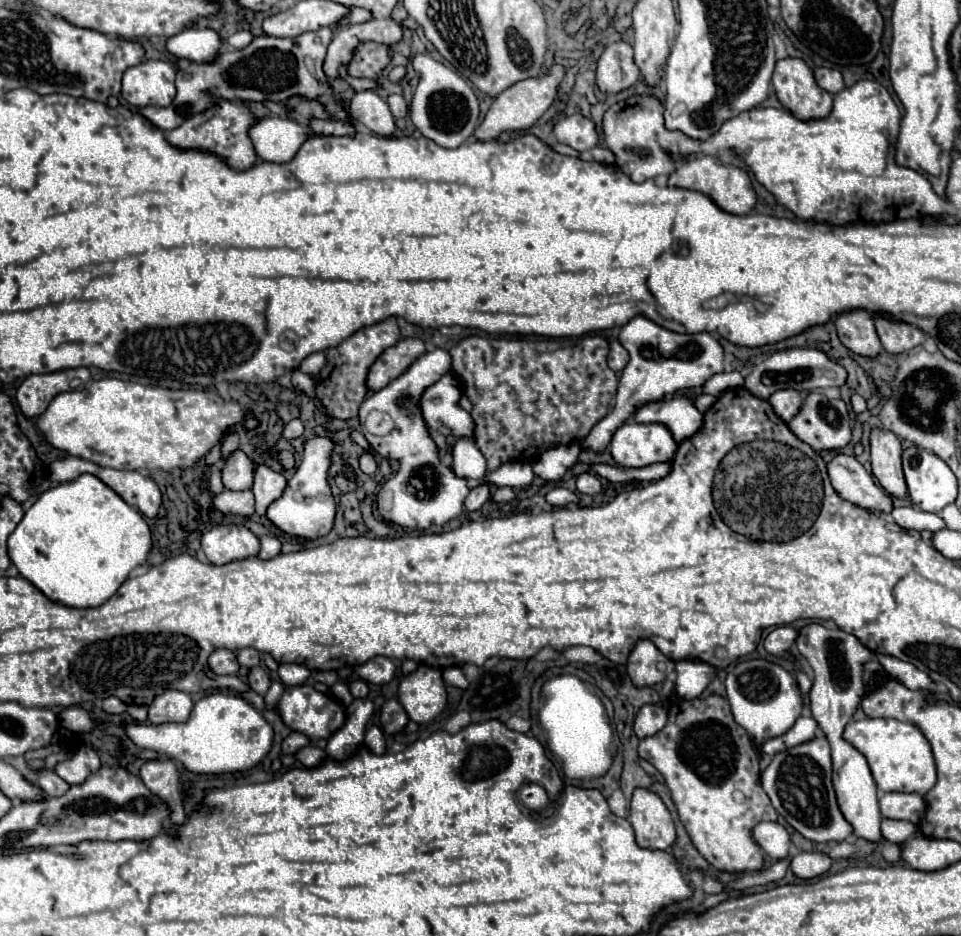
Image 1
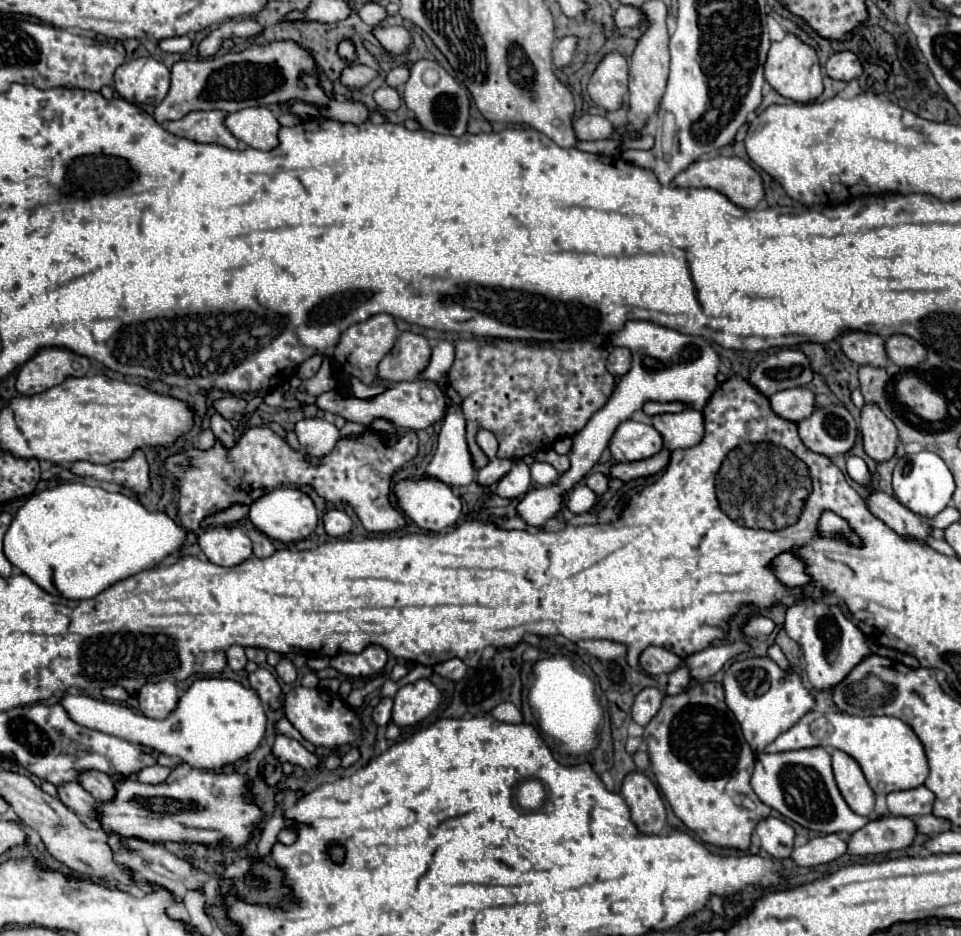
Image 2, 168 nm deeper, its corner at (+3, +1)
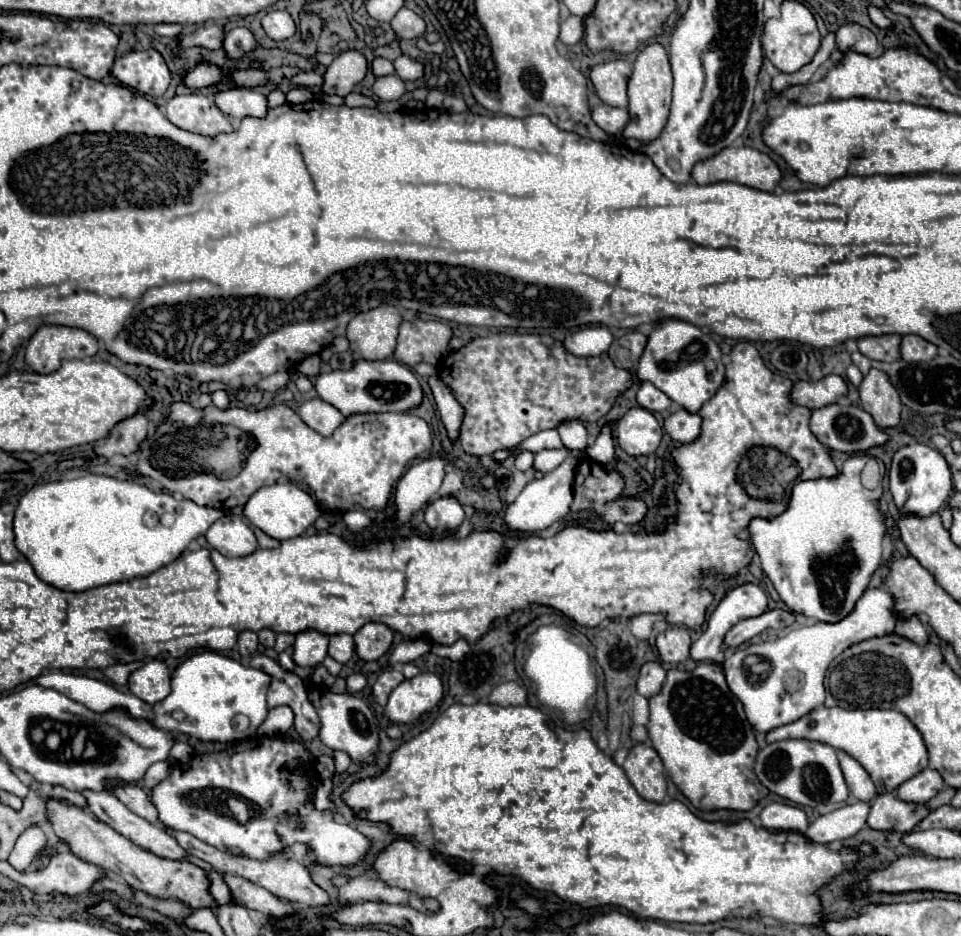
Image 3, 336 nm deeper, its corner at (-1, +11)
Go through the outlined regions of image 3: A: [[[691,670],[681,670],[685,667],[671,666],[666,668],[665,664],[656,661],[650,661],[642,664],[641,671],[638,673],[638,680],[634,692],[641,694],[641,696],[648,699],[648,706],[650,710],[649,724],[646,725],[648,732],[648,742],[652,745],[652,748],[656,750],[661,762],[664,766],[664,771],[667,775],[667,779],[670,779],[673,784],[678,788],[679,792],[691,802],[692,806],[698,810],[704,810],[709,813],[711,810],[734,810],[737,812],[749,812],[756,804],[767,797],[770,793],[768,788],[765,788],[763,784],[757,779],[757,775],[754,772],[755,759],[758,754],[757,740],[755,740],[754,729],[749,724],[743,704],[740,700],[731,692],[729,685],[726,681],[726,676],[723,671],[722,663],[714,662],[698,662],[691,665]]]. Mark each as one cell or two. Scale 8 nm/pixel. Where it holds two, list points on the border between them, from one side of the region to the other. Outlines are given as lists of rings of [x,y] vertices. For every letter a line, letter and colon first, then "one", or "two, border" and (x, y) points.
A: two, border (667, 668), (660, 690), (647, 698)

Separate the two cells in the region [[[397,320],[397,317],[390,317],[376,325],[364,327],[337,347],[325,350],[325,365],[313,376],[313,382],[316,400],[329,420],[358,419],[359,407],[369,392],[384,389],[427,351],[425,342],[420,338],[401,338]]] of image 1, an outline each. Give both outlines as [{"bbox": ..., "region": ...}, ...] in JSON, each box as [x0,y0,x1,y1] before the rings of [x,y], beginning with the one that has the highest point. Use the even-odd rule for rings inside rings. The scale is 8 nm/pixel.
[{"bbox":[313,317,401,420],"region":[[[390,317],[376,325],[364,327],[337,347],[325,350],[325,365],[318,374],[313,376],[313,382],[316,400],[324,408],[324,414],[329,420],[358,419],[359,407],[369,394],[369,389],[365,385],[369,367],[385,349],[396,345],[401,340],[401,330],[397,320],[397,317]]]},{"bbox":[365,338,427,392],"region":[[[401,338],[392,347],[388,347],[369,367],[365,385],[369,392],[380,391],[397,379],[413,361],[427,351],[420,338]]]}]

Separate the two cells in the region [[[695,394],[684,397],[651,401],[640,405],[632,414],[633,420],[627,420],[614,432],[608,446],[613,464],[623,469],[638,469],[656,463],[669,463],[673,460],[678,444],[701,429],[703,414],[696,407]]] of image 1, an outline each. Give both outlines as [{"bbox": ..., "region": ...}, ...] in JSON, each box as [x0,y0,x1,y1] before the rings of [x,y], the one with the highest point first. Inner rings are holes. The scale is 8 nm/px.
[{"bbox":[632,394,703,444],"region":[[[695,394],[684,397],[651,401],[640,405],[632,414],[633,421],[641,424],[662,423],[670,429],[675,441],[680,444],[684,439],[701,429],[703,414],[696,407]]]},{"bbox":[608,420,678,469],"region":[[[627,420],[614,432],[608,446],[613,464],[623,469],[638,469],[673,460],[678,442],[662,423],[636,423]]]}]

